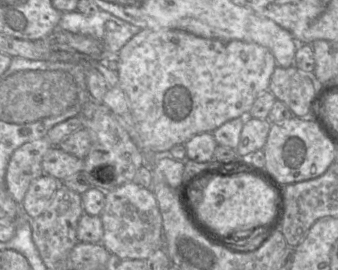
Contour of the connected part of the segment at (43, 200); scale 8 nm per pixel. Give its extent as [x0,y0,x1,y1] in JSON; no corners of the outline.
[21,174,61,219]

